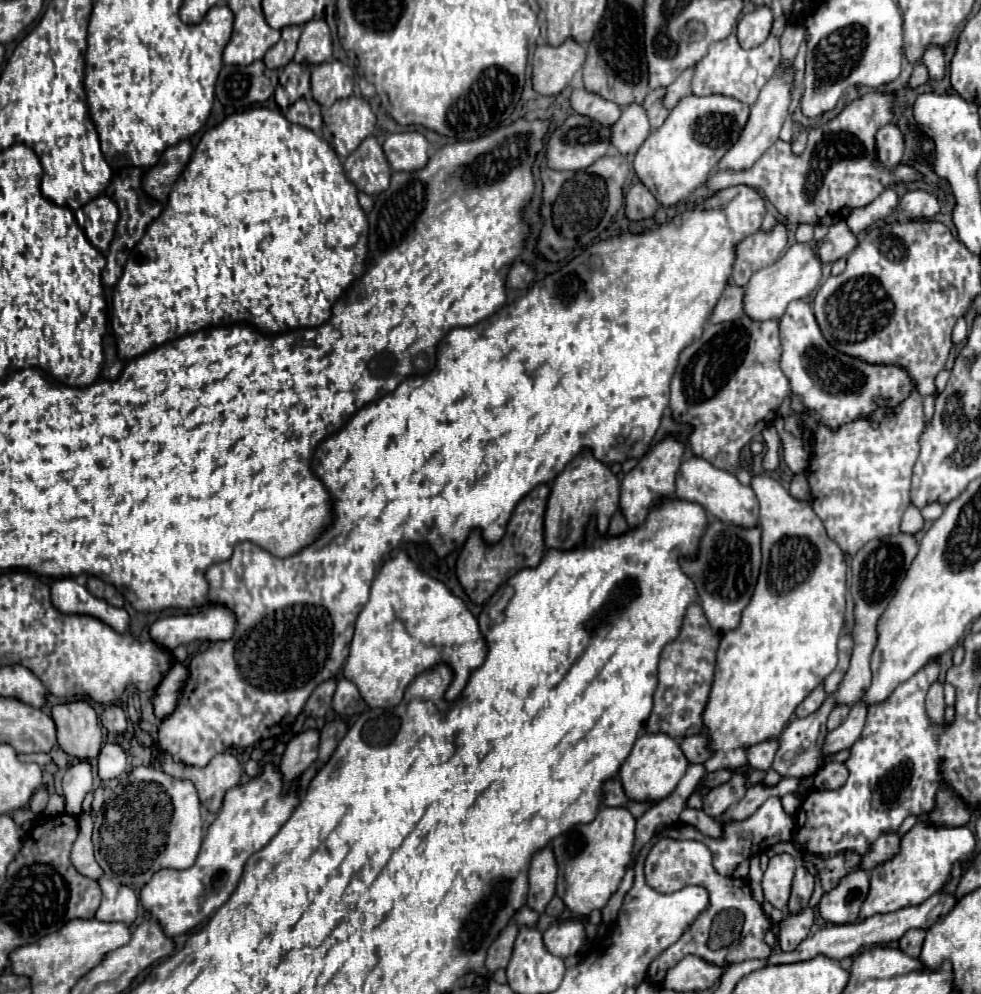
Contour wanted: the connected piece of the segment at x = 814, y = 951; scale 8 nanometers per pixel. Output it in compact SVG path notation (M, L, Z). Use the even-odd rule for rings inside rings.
M938 892L934 896L930 896L926 902L918 904L918 906L908 906L908 908L900 908L898 912L890 912L890 914L874 914L866 920L862 920L860 924L840 924L840 926L824 926L820 928L812 938L808 936L794 952L776 952L768 958L768 966L770 964L792 964L792 962L806 962L806 960L812 960L820 954L832 958L832 960L842 960L846 956L852 956L856 954L862 946L870 946L870 944L892 944L892 942L898 942L902 938L902 934L910 928L930 928L940 916L944 916L946 912L950 912L956 904L956 896L954 894L944 894L944 892ZM940 900L944 902L942 910L938 912L938 916L932 916L932 910L936 904L940 904Z

